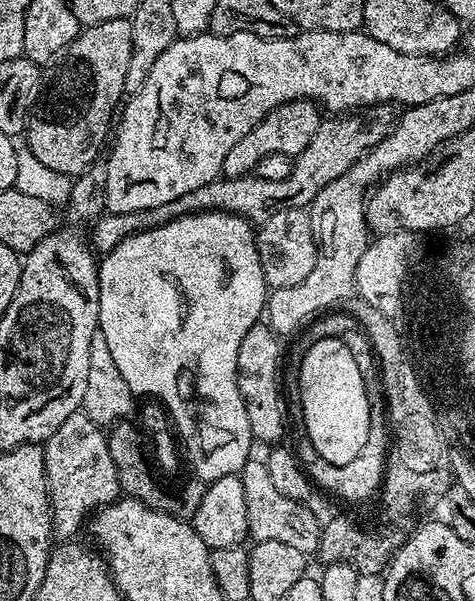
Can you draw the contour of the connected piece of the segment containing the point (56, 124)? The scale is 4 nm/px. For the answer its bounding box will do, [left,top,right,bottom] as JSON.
[23,19,131,178]

